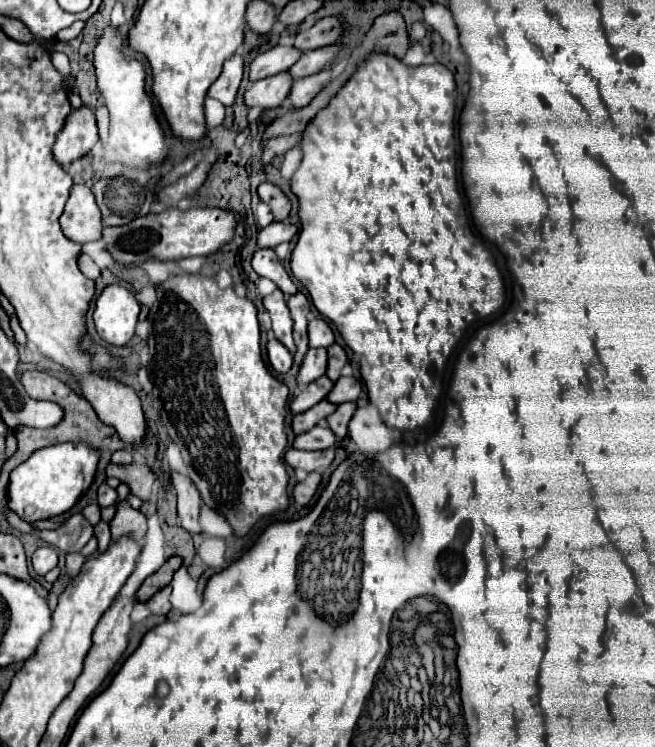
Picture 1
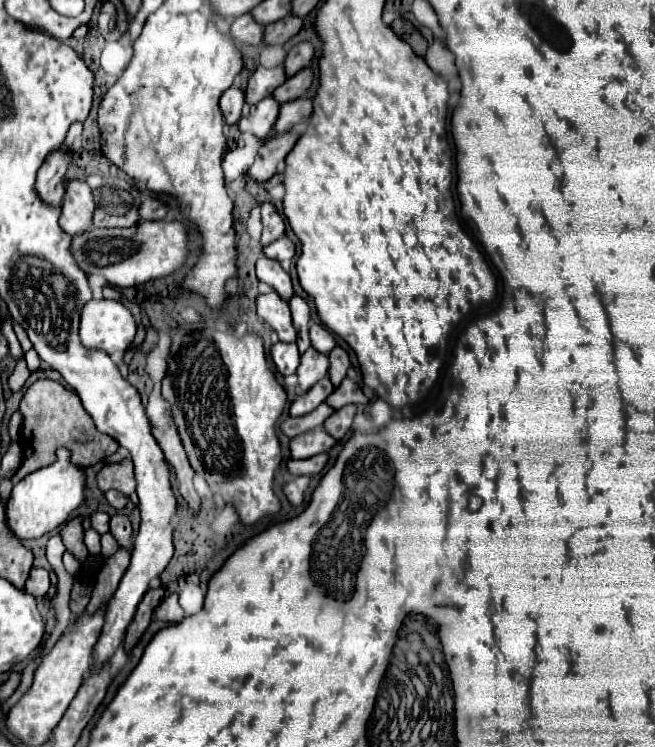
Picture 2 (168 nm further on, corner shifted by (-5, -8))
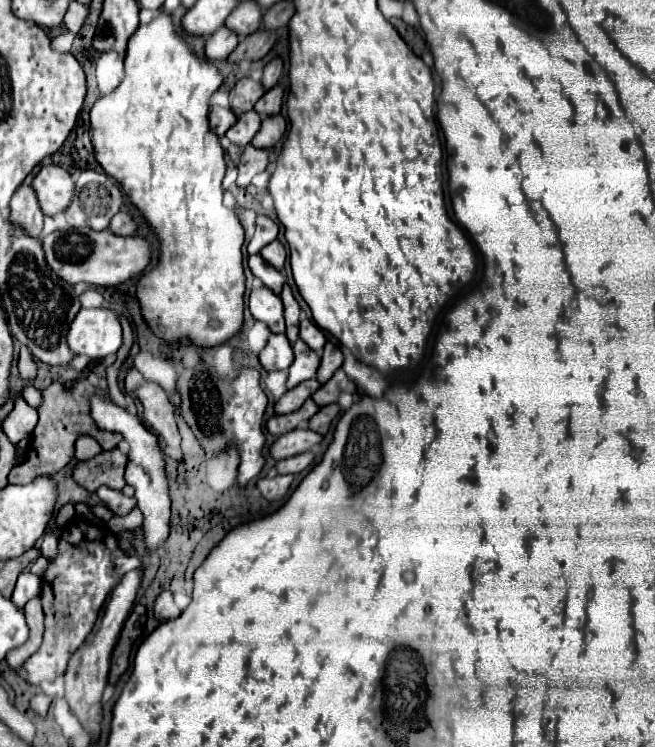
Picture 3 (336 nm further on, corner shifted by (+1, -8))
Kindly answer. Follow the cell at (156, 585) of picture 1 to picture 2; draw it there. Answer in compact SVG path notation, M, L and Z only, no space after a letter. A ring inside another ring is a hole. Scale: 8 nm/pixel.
M158 587L158 589L150 589L142 601L140 601L134 619L130 623L130 627L126 629L126 649L132 649L132 645L142 637L142 633L146 631L146 627L150 625L156 605L162 601L166 589Z

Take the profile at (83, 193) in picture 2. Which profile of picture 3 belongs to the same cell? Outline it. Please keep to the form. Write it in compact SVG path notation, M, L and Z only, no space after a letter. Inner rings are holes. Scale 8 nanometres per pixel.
M40 163L40 171L32 179L40 209L44 215L64 213L68 201L72 201L74 181L70 173L54 163Z

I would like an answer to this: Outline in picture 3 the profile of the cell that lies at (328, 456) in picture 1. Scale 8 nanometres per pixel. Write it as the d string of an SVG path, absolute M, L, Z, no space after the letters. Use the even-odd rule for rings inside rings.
M306 451L306 453L300 453L296 457L288 457L288 459L282 459L276 463L276 471L278 473L300 473L304 471L310 463L314 461L314 453L312 451Z

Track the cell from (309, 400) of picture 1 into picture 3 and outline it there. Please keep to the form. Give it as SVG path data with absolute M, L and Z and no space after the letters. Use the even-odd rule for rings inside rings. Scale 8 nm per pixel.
M308 379L300 385L296 385L294 389L286 391L274 405L274 411L280 413L280 415L286 415L286 413L292 413L296 409L300 409L300 405L320 387L320 383L316 379Z

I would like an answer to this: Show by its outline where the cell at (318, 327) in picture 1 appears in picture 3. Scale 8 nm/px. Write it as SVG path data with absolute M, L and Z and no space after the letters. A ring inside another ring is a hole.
M302 319L300 321L300 339L304 343L308 343L312 351L316 351L318 355L322 355L322 347L326 343L326 337L324 337L322 329L318 325L314 325L310 319Z

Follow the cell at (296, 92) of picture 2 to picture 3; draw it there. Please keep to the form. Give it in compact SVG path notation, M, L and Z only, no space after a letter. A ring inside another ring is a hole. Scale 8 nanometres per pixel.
M276 85L258 99L254 111L258 111L260 115L278 115L282 109L282 97L284 97L284 87Z

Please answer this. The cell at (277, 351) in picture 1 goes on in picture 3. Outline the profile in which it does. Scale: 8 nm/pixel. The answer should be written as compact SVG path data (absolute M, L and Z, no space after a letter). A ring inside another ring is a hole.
M270 335L266 347L258 353L260 365L266 371L284 371L290 367L294 353L286 335Z

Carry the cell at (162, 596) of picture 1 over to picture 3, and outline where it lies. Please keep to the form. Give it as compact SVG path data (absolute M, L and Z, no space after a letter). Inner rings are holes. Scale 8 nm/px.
M162 591L156 597L156 603L154 603L154 617L160 619L160 621L168 621L168 619L176 619L178 615L180 615L180 609L176 607L176 603L172 599L172 593Z

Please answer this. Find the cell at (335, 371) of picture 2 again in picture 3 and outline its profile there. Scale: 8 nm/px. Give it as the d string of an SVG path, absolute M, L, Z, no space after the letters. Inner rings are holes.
M328 341L326 347L324 347L324 355L322 355L322 363L320 363L320 367L318 367L318 375L316 375L316 379L318 379L320 383L328 381L328 379L340 369L342 361L344 361L342 349L340 349L338 345L334 345L334 343Z

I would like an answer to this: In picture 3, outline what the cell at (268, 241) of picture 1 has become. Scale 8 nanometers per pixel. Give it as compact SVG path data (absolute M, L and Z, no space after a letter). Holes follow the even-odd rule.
M272 241L270 245L266 245L266 247L260 251L260 255L262 255L270 265L274 265L278 271L282 271L282 267L284 267L284 263L286 263L286 249L284 249L284 245L282 245L280 241Z

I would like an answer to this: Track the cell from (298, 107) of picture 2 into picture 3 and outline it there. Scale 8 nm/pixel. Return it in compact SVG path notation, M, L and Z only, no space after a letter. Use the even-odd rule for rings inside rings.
M282 115L264 117L260 131L252 139L252 145L256 149L270 149L270 147L274 147L282 139L284 131L286 131L286 121L284 121Z

